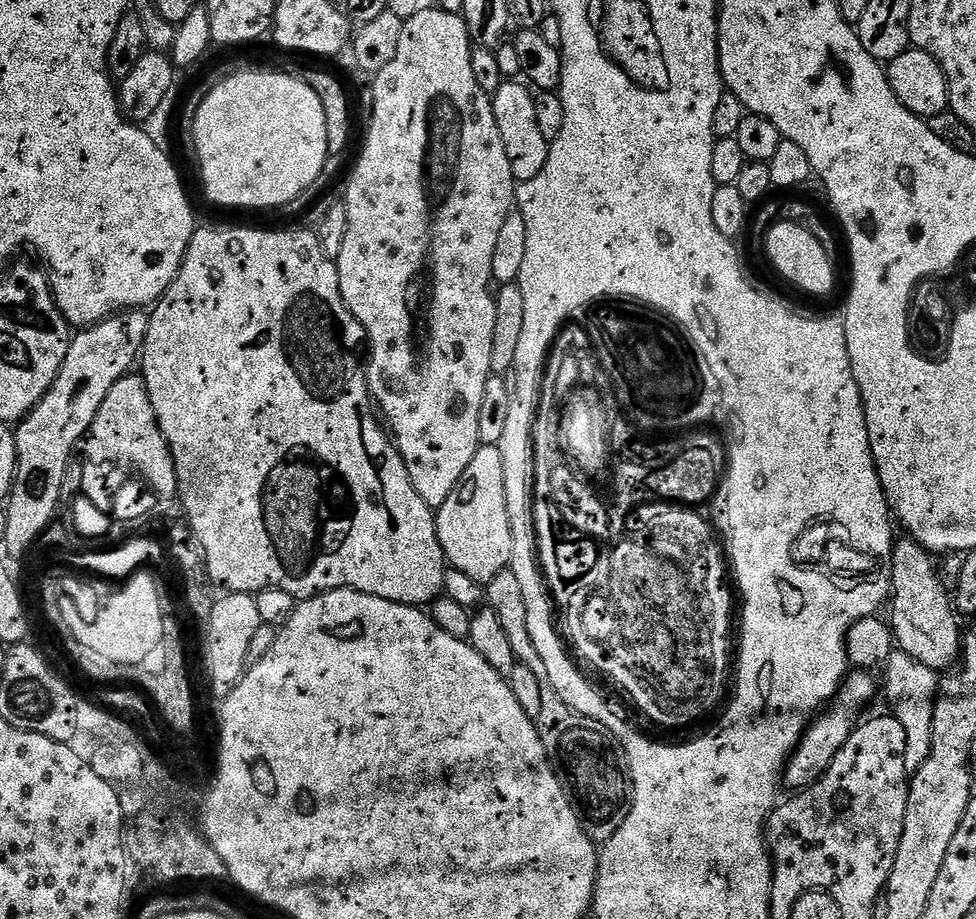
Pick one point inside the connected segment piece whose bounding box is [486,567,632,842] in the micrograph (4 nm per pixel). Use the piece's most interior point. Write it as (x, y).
(591, 764)

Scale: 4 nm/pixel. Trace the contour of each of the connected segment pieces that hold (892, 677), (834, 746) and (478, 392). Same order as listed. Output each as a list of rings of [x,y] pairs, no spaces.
[[[894,650],[888,660],[886,674],[886,694],[891,713],[898,718],[906,731],[906,768],[910,774],[921,768],[929,758],[933,742],[933,710],[939,695],[940,676],[937,669],[918,662],[905,652]]]
[[[864,670],[853,671],[841,684],[831,707],[823,711],[809,725],[803,739],[800,740],[800,744],[795,752],[789,756],[788,763],[784,765],[782,780],[787,787],[789,784],[792,790],[809,788],[811,784],[815,784],[824,775],[824,772],[830,766],[830,762],[834,762],[838,750],[842,750],[842,746],[850,738],[854,721],[857,719],[855,716],[876,696],[876,680],[872,676],[875,675]]]
[[[422,6],[418,10],[418,14],[414,14],[414,18],[404,21],[402,38],[398,41],[398,54],[394,54],[394,58],[390,62],[386,62],[386,66],[382,66],[382,70],[375,73],[373,79],[376,81],[372,84],[372,121],[368,124],[368,137],[364,140],[364,149],[360,152],[360,161],[357,162],[356,169],[353,170],[352,177],[348,180],[348,193],[342,196],[342,203],[346,206],[346,239],[342,242],[342,254],[338,254],[336,259],[336,269],[340,279],[342,298],[346,302],[346,306],[354,314],[354,318],[358,318],[358,322],[363,326],[366,344],[370,349],[370,355],[366,360],[368,389],[372,392],[372,398],[379,415],[386,421],[387,427],[394,437],[396,449],[402,454],[402,462],[406,462],[406,470],[410,474],[410,482],[414,482],[414,490],[418,490],[422,502],[426,502],[433,510],[440,508],[442,502],[446,502],[446,498],[450,498],[450,494],[454,494],[454,486],[458,486],[462,474],[466,474],[466,466],[470,466],[470,461],[473,460],[474,454],[481,446],[480,439],[478,438],[478,414],[482,411],[482,398],[486,395],[486,382],[494,374],[490,366],[490,350],[494,350],[494,318],[496,317],[496,297],[494,295],[494,281],[492,279],[494,245],[497,242],[498,233],[501,232],[502,226],[506,222],[506,218],[514,211],[516,189],[518,187],[514,174],[510,170],[510,158],[506,158],[506,146],[502,146],[502,134],[498,134],[498,122],[494,122],[492,97],[487,96],[479,88],[478,81],[475,80],[472,67],[470,66],[470,54],[473,47],[472,40],[468,37],[468,27],[461,14],[447,13],[446,10],[439,6],[433,6],[433,8]]]

